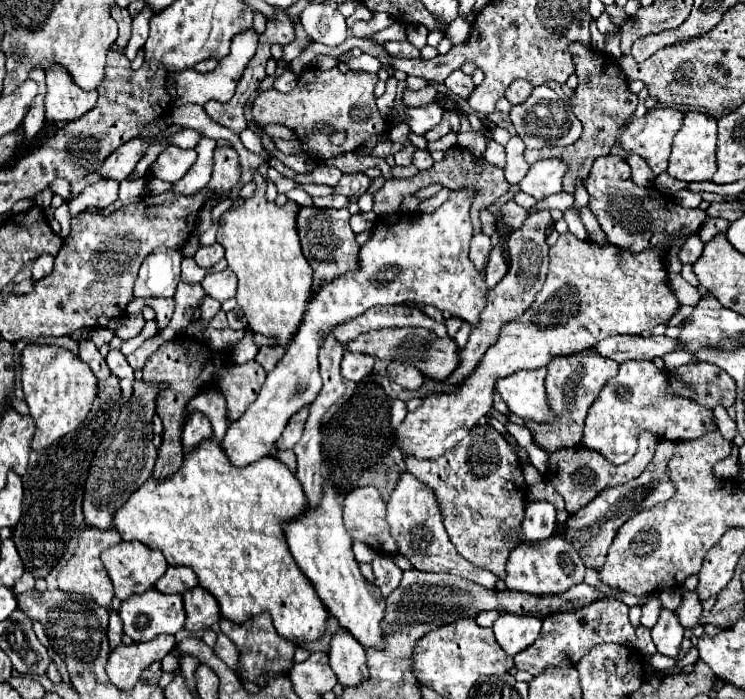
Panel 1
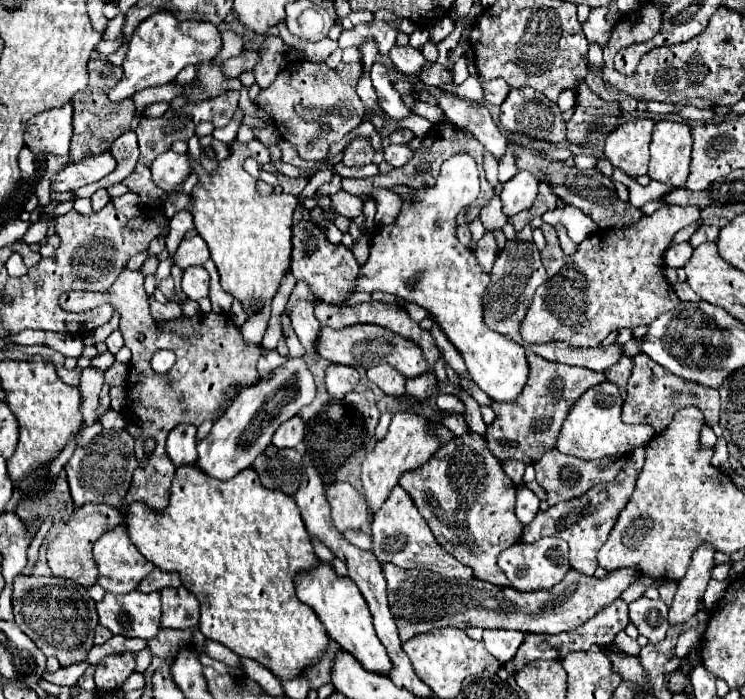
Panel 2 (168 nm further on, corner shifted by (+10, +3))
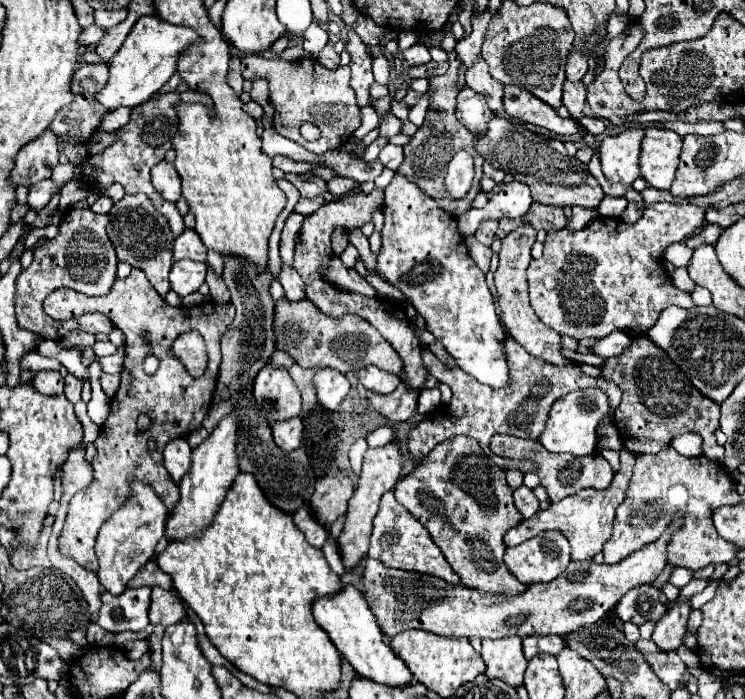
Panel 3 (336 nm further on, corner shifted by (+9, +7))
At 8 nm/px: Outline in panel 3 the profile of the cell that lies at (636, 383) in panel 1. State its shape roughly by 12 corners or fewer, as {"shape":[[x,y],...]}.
{"shape":[[600,388],[554,402],[540,444],[586,456],[610,412]]}

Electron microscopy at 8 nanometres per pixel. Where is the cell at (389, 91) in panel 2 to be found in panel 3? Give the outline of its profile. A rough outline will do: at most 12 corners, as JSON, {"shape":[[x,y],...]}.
{"shape":[[374,56],[372,72],[378,84],[388,86],[390,62]]}

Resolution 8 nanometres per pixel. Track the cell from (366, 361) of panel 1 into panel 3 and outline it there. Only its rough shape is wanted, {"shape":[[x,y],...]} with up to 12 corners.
{"shape":[[332,368],[314,374],[318,402],[326,410],[350,392],[350,380]]}

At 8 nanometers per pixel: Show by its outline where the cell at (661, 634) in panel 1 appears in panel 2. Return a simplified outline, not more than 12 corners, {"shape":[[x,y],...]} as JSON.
{"shape":[[639,598],[629,620],[649,642],[661,642],[669,628],[663,600]]}

